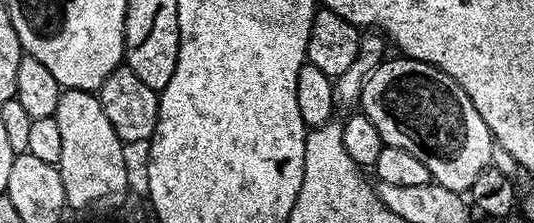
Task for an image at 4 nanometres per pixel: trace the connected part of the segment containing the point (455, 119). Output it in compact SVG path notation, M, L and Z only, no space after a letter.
M397 55L397 60L385 58L380 65L364 79L358 101L359 111L364 113L378 134L382 134L387 146L398 146L398 150L406 150L414 154L430 170L435 183L446 186L446 190L464 194L474 186L474 178L482 174L491 165L491 148L493 146L492 131L482 122L482 114L474 110L474 102L470 102L470 94L450 78L442 70L421 60L411 60L409 56Z

